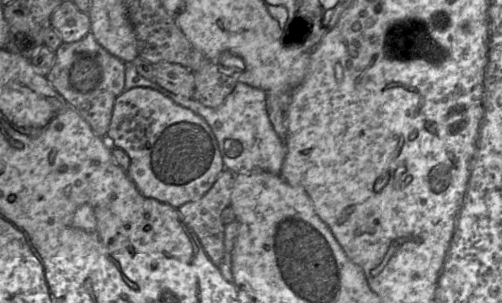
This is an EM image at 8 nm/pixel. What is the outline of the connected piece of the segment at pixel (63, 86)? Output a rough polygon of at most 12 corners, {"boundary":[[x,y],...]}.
{"boundary":[[89,32],[46,77],[106,138],[125,63]]}

